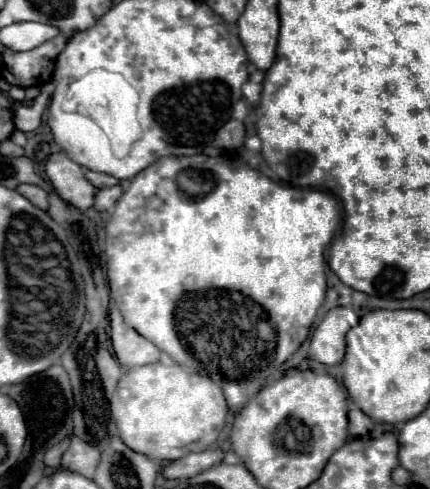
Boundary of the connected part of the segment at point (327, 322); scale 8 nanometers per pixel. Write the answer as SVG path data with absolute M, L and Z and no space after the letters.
M345 306L331 308L321 324L313 330L309 358L321 364L339 364L345 356L345 334L359 322L359 316Z

